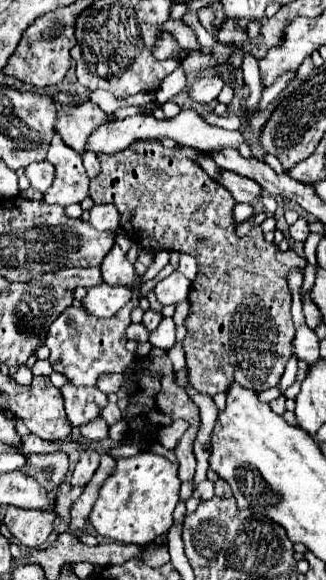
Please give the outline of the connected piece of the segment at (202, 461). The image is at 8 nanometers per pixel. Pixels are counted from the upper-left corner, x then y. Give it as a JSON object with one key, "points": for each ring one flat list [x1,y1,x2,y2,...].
{"points":[[203,447,203,452,195,452,194,450,194,453,197,459,197,467,193,482,195,484,199,484,207,479,207,470,210,468,209,456,211,453,211,448,209,447,208,449,204,449]]}

